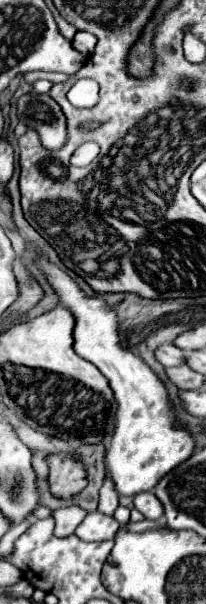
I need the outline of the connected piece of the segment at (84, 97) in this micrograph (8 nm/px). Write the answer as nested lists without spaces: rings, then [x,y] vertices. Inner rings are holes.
[[[78,79],[71,87],[71,103],[77,107],[94,107],[98,103],[98,83]]]

